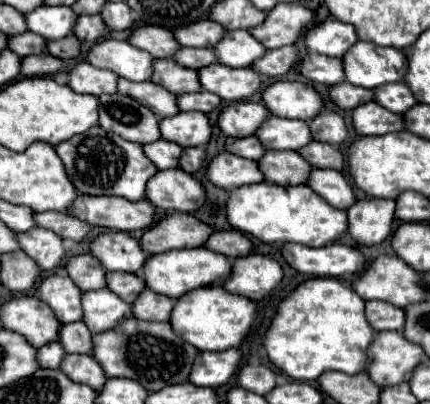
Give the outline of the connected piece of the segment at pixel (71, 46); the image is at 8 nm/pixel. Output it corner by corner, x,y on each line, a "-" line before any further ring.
77,36
53,40
53,42
47,42
47,52
51,52
51,56
55,56
55,58
71,60
81,54
81,42
77,40

